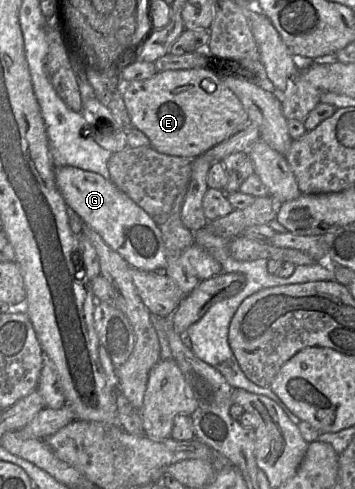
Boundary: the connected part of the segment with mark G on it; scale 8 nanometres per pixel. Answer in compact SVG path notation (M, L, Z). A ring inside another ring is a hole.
M55 166L55 182L66 205L97 232L127 264L146 272L162 272L166 266L165 246L159 226L130 197L98 173L71 166Z

